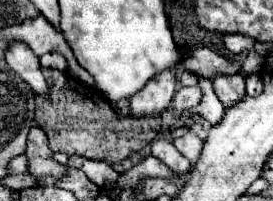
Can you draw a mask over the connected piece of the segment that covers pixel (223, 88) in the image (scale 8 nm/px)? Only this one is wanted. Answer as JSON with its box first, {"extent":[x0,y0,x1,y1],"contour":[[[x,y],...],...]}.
{"extent":[213,73,245,107],"contour":[[[241,73],[237,75],[215,75],[213,77],[213,89],[219,101],[225,107],[231,107],[237,103],[237,99],[245,97],[245,77]]]}

